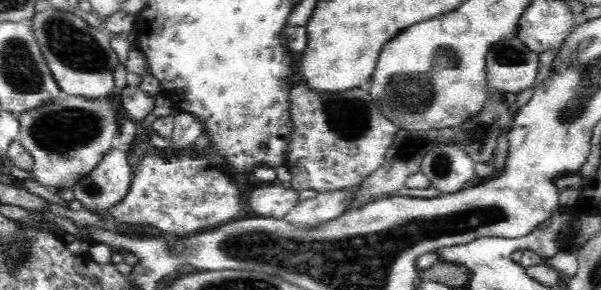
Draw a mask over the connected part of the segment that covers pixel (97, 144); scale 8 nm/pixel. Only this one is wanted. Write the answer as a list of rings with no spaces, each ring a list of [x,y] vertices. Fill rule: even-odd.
[[[62,91],[58,98],[19,116],[18,140],[34,159],[33,180],[46,188],[70,188],[100,164],[100,160],[116,145],[120,122],[116,106],[106,99],[87,99]]]

